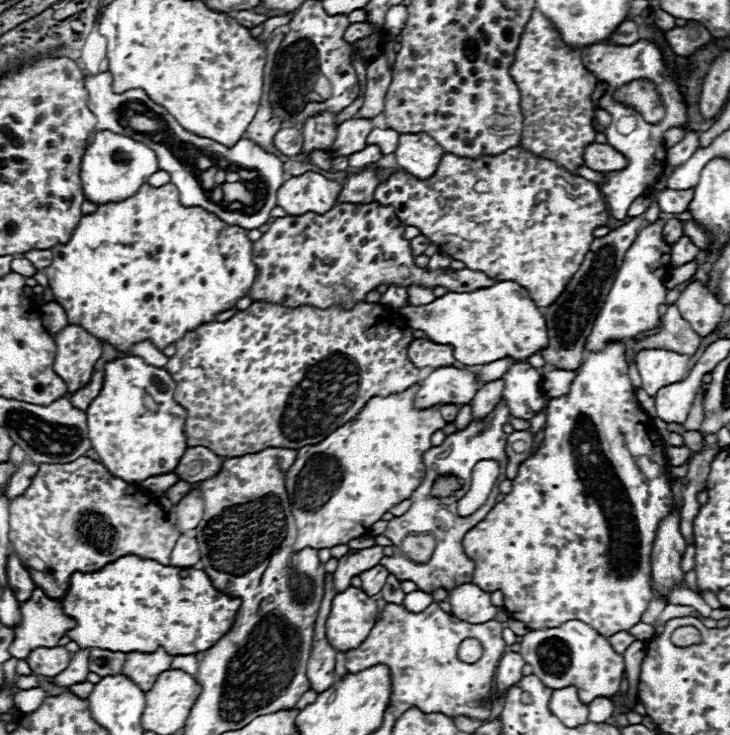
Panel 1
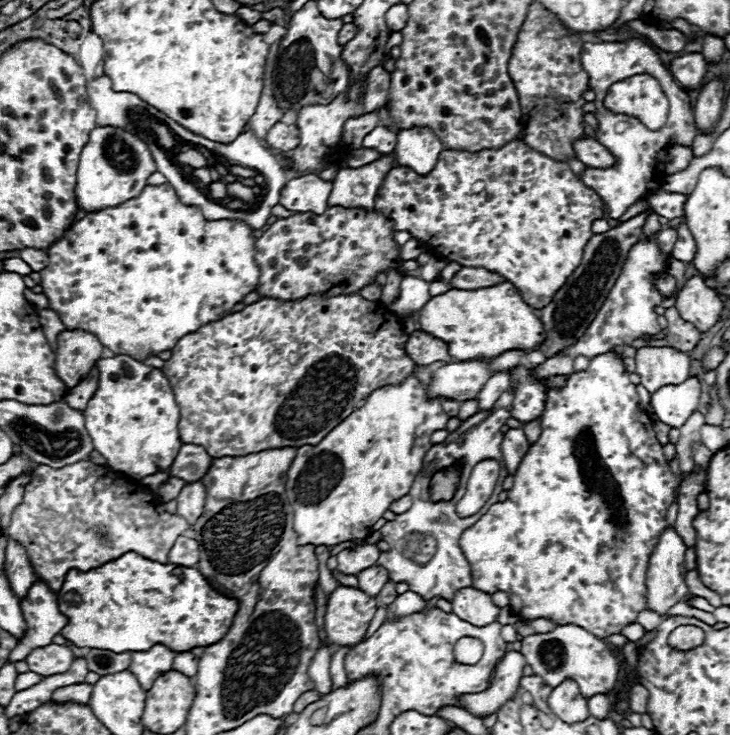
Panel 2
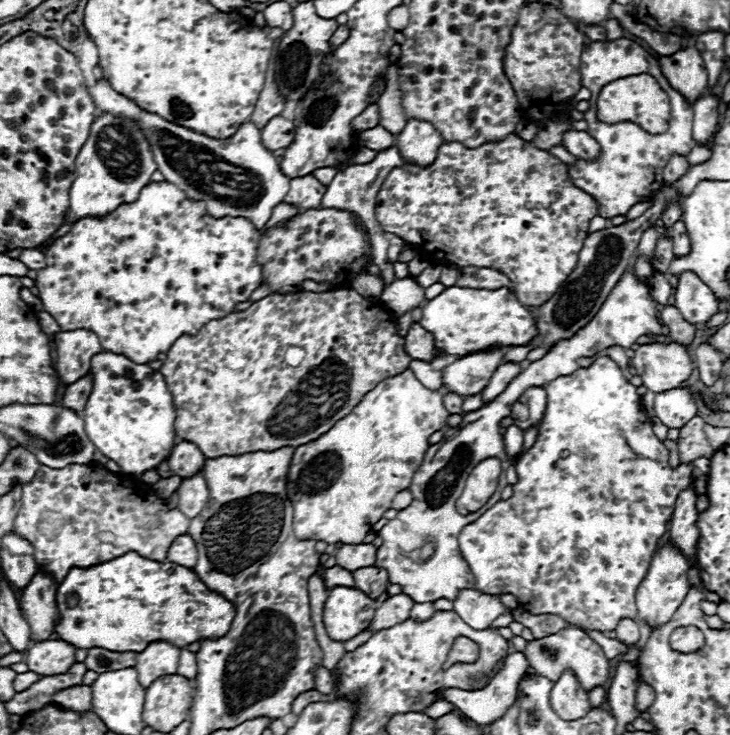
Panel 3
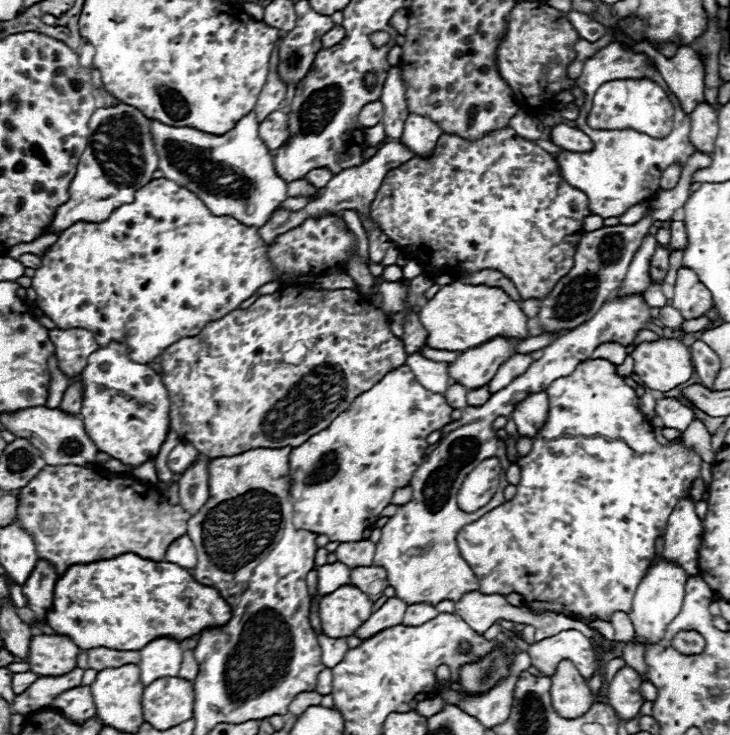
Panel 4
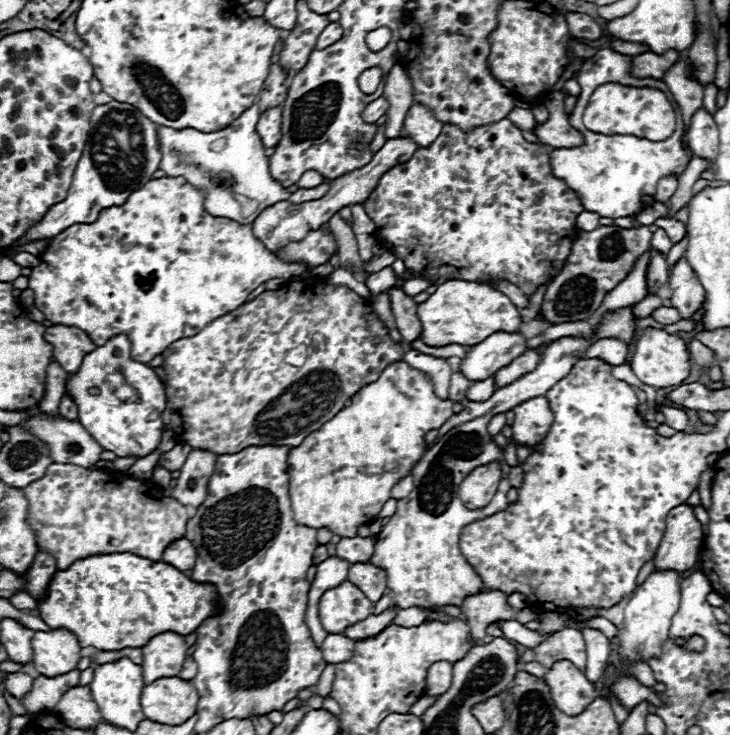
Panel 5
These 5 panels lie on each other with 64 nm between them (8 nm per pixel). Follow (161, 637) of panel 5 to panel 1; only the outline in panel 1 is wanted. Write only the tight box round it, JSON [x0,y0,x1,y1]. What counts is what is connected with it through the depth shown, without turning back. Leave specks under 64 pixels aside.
[122,648,172,692]

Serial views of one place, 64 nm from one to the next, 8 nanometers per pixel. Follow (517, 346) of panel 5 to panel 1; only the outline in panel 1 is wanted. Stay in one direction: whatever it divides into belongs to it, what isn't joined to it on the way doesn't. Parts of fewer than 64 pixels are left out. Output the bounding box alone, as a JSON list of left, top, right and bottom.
[414,366,480,410]

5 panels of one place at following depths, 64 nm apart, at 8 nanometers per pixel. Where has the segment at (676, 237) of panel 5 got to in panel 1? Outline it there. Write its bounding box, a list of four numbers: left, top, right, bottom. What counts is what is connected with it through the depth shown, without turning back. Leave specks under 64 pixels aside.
[672,236,700,268]

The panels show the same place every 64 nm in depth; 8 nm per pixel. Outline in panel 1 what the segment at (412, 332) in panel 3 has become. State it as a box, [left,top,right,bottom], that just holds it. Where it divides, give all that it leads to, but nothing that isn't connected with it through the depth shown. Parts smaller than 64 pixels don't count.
[408,338,456,368]

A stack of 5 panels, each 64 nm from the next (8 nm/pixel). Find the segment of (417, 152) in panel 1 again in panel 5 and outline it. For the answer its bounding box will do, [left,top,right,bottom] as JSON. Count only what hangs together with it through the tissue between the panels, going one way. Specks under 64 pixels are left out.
[404,104,442,148]

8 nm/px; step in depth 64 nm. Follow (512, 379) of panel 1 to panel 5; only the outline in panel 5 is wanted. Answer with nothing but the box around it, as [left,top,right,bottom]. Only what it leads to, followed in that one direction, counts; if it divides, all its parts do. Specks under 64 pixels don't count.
[512,396,552,448]

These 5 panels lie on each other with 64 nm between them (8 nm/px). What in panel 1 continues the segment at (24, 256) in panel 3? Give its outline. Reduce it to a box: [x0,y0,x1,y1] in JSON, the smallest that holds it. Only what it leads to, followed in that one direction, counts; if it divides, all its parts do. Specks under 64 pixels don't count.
[26,250,52,268]

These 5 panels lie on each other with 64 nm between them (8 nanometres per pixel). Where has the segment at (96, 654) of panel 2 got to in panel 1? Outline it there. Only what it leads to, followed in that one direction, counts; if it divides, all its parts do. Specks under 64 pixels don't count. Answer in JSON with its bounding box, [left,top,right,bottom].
[90,648,126,676]

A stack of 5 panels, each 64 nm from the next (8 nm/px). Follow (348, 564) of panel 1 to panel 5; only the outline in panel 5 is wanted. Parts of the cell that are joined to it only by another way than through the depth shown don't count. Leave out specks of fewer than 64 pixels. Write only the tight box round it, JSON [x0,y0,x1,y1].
[336,538,374,564]

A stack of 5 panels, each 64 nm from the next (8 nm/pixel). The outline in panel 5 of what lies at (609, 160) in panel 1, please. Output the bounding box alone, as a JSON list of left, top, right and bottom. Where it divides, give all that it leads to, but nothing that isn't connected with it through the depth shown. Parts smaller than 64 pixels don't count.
[536,92,584,148]

